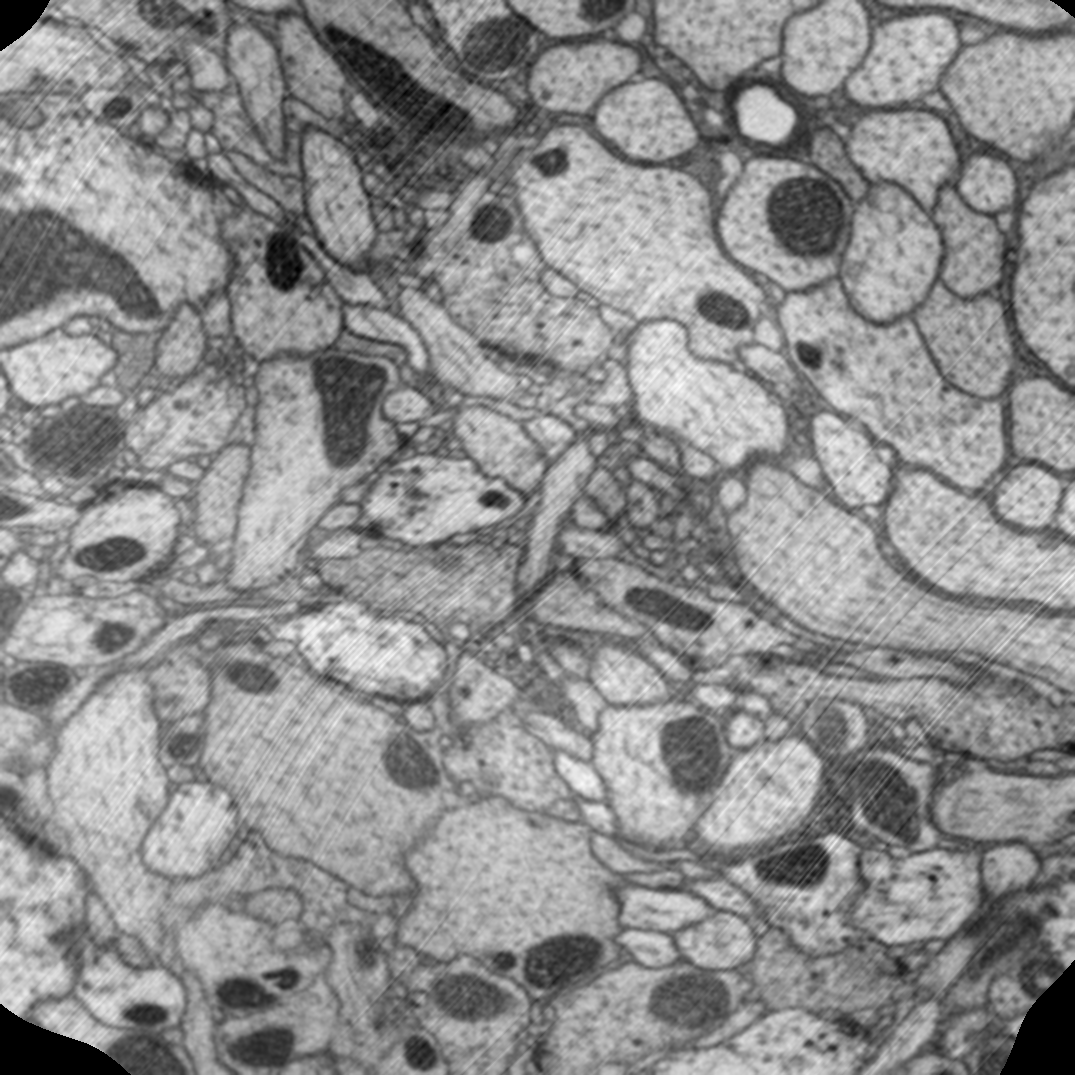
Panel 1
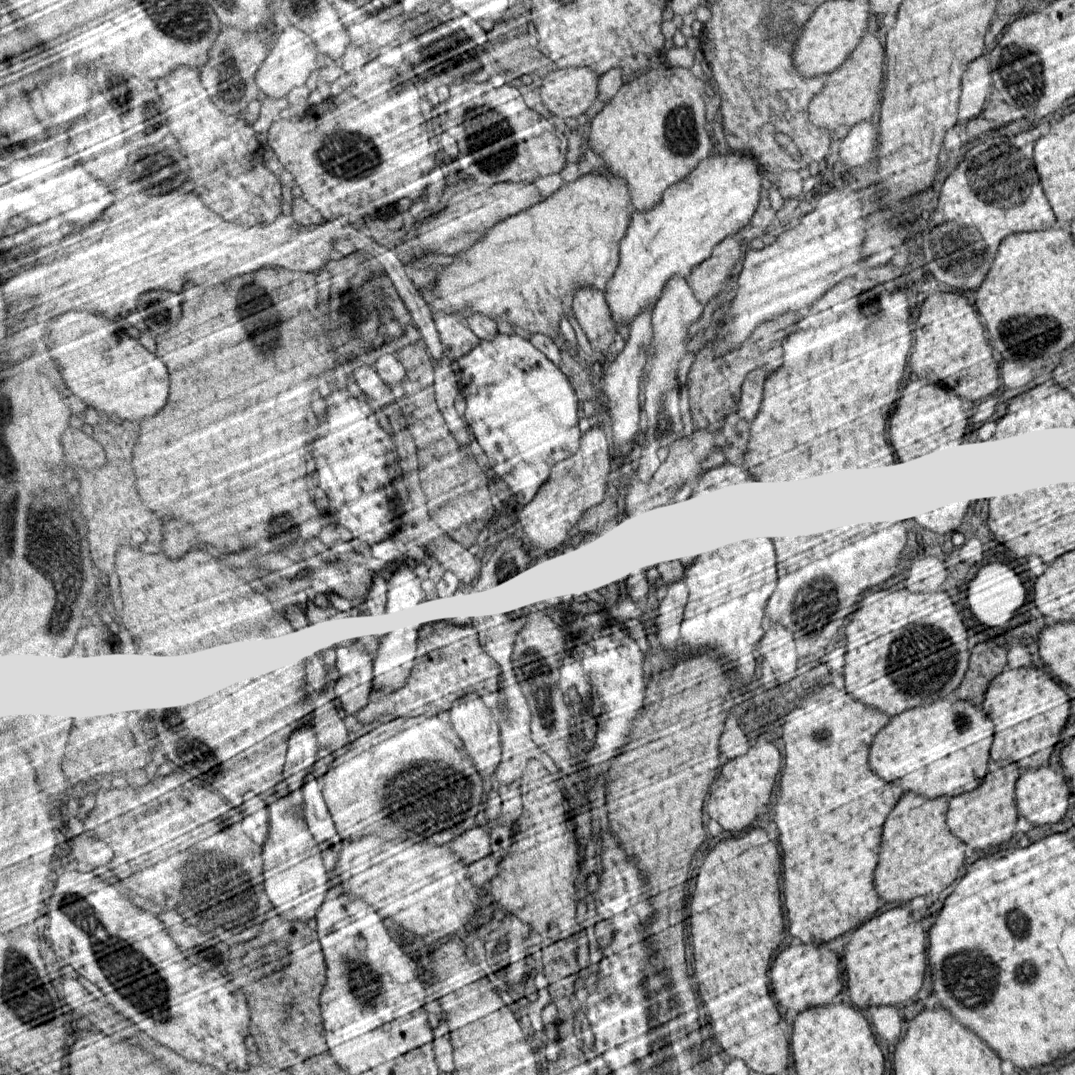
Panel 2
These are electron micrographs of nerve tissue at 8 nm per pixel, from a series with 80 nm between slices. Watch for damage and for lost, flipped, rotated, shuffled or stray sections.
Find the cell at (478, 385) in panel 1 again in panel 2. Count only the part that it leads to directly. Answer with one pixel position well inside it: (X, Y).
(705, 280)

